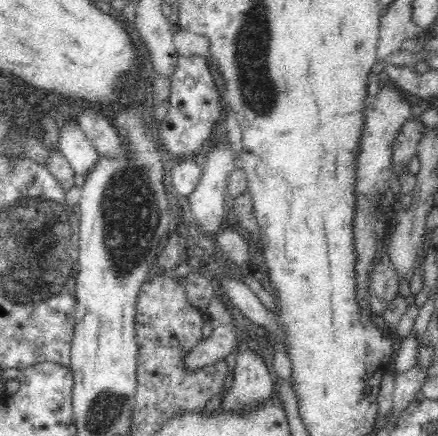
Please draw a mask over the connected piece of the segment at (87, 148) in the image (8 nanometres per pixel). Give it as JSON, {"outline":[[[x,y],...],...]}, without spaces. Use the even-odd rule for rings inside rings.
{"outline":[[[75,121],[62,126],[59,129],[59,135],[58,144],[61,154],[70,163],[75,174],[86,176],[100,157],[96,148],[92,146]]]}

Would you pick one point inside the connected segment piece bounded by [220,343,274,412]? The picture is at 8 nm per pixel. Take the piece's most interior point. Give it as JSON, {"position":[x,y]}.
{"position":[251,385]}

